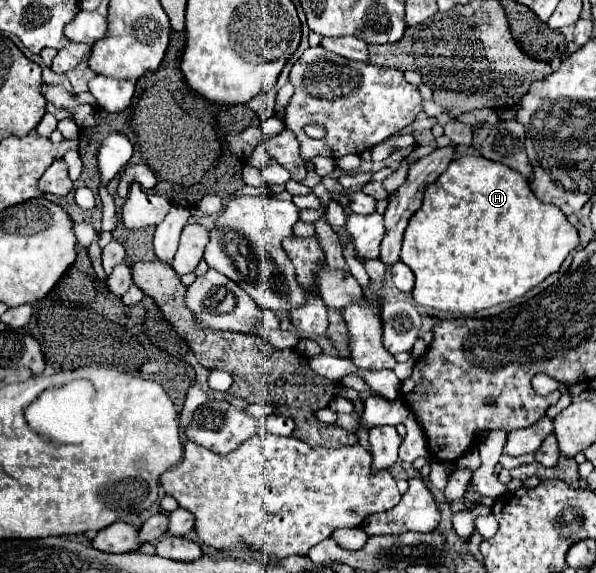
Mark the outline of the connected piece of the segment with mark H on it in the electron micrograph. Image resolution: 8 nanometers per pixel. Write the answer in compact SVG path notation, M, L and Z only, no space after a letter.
M461 156L433 184L425 186L423 204L409 218L403 234L401 262L415 274L413 298L417 304L467 316L523 296L549 274L557 272L577 244L579 234L567 222L565 214L557 206L537 200L521 174L483 156Z

